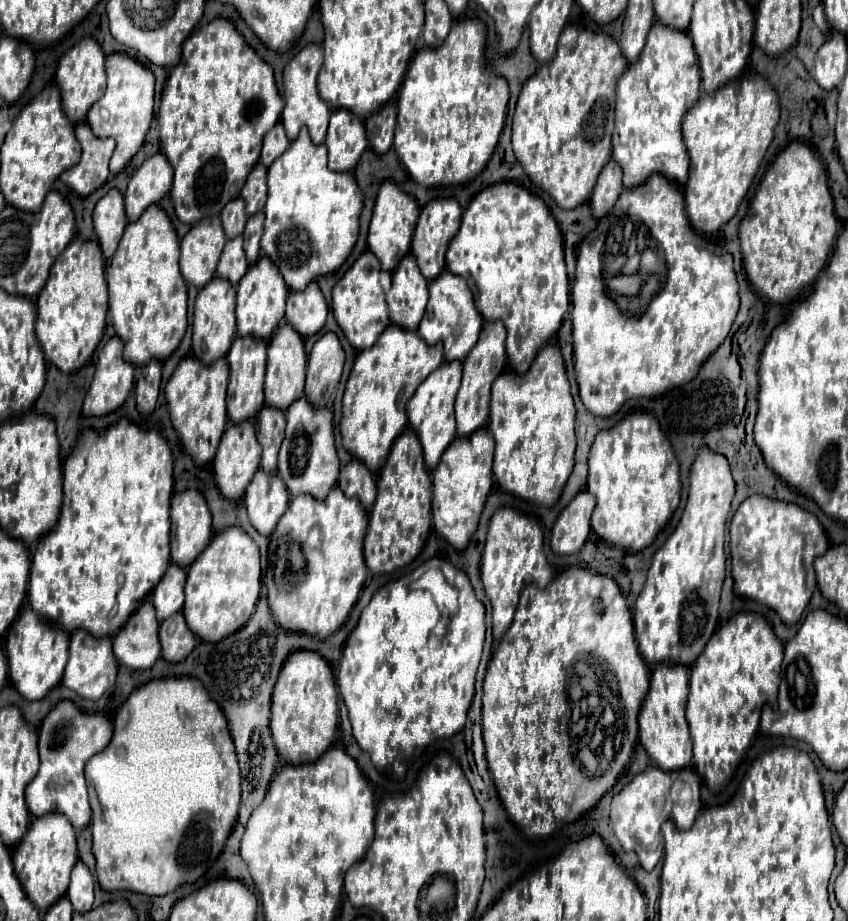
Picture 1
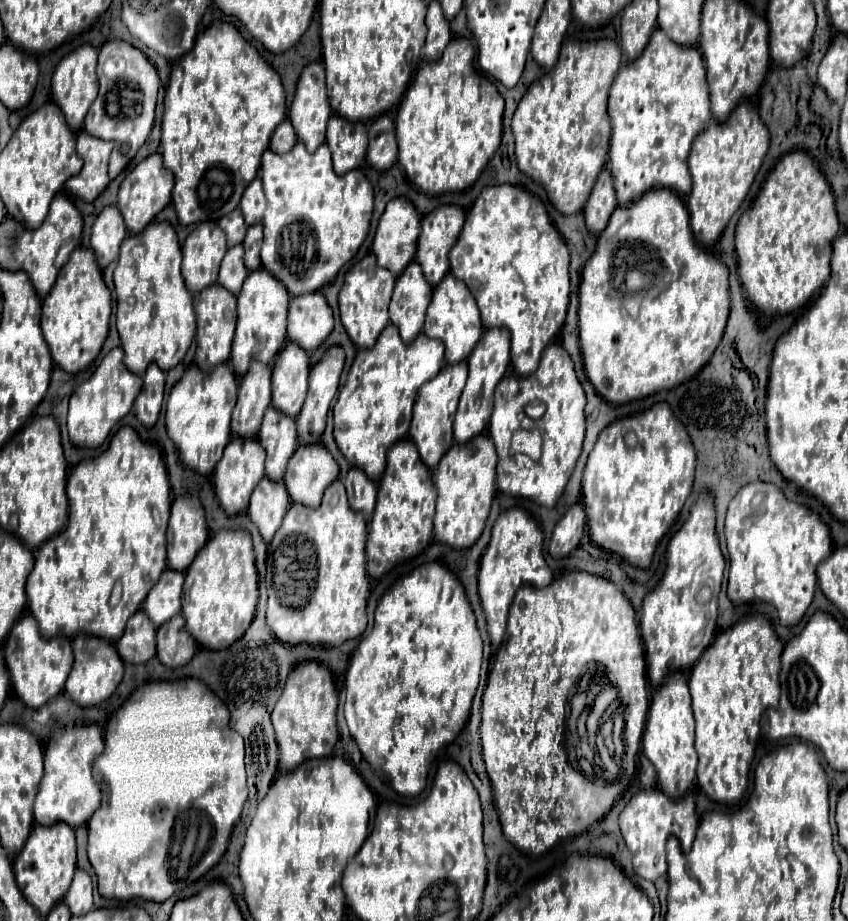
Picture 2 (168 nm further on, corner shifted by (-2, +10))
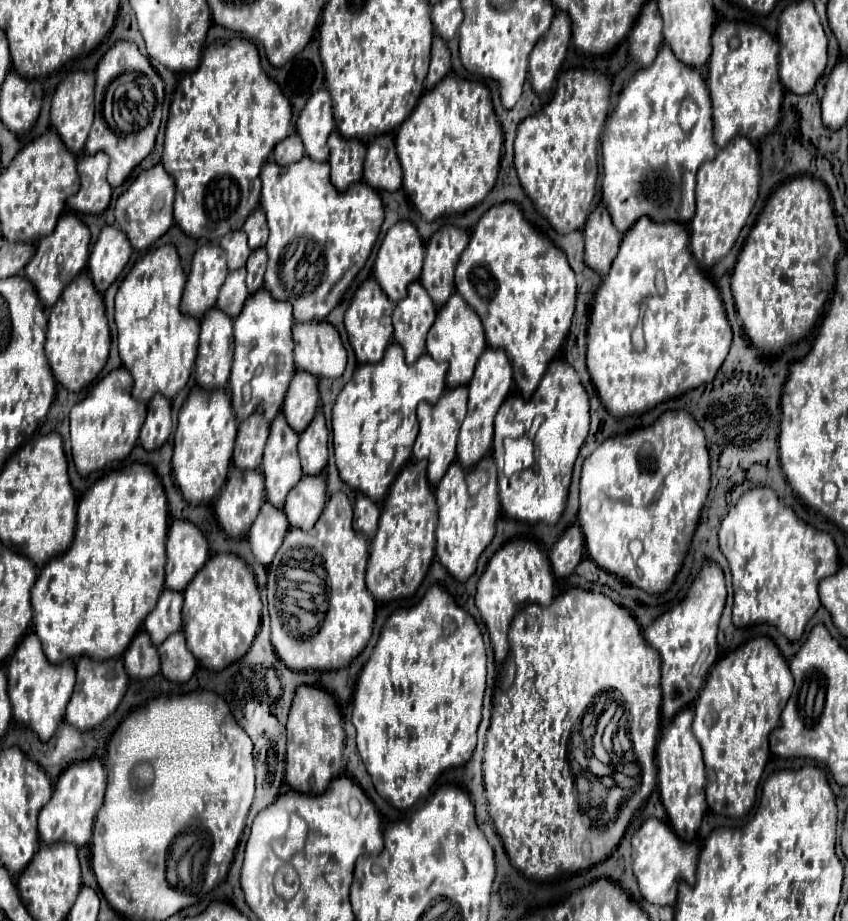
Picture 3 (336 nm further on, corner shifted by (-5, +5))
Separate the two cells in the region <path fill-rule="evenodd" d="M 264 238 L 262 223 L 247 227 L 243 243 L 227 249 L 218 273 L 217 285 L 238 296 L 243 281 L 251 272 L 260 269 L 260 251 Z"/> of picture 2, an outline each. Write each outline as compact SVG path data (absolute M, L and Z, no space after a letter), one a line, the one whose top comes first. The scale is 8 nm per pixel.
M262 223L254 224L251 227L247 227L245 239L243 239L242 246L244 246L244 263L247 267L247 271L250 273L260 269L261 259L260 251L264 238L264 229Z
M239 244L227 249L218 273L217 285L238 296L243 281L250 274L244 263L244 246Z

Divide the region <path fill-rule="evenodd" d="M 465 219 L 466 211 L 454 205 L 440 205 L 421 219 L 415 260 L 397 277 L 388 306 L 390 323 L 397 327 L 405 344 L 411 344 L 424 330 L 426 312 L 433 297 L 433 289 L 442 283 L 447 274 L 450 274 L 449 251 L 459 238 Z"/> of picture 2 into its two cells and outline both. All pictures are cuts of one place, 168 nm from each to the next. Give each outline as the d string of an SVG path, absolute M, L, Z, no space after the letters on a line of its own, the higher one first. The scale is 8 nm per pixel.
M446 205L434 208L430 214L421 219L418 246L416 249L415 262L421 267L424 279L432 287L438 287L443 278L450 274L449 251L465 225L466 211L458 206Z
M415 261L397 277L388 311L390 323L399 330L403 343L411 344L422 334L433 289Z

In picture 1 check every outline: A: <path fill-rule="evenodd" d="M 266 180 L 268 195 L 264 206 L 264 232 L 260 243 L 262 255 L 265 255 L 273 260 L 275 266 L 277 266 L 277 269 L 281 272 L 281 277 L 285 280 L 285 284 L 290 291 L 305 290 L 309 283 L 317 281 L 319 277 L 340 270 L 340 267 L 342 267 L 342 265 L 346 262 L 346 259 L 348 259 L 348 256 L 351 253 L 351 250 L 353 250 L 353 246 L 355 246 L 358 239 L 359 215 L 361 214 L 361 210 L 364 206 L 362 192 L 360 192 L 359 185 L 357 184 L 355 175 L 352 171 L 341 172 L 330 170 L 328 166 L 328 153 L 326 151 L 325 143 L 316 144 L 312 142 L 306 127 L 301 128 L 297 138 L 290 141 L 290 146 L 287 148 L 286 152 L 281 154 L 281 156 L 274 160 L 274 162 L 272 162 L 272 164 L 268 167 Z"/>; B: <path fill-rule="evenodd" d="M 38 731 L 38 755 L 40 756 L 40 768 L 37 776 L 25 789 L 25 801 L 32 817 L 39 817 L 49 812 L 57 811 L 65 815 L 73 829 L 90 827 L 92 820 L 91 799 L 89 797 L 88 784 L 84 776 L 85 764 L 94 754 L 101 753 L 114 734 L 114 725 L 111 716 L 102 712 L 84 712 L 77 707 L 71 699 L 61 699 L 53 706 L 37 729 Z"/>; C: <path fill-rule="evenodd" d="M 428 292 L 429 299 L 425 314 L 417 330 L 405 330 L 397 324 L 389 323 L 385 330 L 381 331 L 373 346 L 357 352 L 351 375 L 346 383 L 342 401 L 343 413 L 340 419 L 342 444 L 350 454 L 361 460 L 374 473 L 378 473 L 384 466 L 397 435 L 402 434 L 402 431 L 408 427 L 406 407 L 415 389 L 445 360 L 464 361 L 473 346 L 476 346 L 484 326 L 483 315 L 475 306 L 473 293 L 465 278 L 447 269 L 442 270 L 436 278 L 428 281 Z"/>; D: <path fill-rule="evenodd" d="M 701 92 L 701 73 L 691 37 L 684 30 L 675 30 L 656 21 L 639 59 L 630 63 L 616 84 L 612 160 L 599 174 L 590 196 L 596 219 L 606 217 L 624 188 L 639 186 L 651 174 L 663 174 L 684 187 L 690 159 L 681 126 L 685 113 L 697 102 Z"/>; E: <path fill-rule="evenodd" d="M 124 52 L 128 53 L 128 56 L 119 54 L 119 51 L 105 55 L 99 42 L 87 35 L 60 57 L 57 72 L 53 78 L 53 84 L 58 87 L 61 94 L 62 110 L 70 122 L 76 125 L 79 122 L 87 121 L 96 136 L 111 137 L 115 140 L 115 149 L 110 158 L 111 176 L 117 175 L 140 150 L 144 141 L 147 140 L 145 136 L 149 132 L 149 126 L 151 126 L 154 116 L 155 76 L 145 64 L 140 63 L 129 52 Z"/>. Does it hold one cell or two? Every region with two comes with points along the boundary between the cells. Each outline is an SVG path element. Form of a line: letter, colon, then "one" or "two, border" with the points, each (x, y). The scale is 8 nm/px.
A: one
B: one
C: two, border (416, 330), (430, 344), (440, 341), (445, 359)
D: two, border (612, 159), (622, 169), (621, 179), (624, 187)
E: two, border (106, 55), (104, 91), (90, 106), (85, 116), (86, 120)

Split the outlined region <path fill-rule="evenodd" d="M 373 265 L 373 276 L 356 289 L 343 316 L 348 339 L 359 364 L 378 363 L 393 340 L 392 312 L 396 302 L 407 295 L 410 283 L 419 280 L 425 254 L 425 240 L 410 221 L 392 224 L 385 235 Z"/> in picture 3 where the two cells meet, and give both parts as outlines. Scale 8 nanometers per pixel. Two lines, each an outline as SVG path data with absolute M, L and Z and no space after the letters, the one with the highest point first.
M405 220L392 224L385 236L376 255L373 276L391 301L398 302L406 297L410 283L419 280L425 254L425 240L416 230L416 226Z
M374 276L368 277L353 295L354 297L348 300L349 307L343 316L349 343L356 353L359 364L378 363L393 340L391 316L396 302L391 301L390 297L384 293Z

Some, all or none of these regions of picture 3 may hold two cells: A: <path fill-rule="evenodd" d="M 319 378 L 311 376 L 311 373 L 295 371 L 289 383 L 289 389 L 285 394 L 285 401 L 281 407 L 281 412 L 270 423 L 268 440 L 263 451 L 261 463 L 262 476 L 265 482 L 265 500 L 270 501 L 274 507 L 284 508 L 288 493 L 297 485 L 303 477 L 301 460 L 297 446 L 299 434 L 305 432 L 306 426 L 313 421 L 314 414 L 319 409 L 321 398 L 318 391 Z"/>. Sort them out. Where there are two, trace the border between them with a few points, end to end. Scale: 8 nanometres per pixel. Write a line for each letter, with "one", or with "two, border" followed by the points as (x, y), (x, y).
A: two, border (282, 412), (287, 424), (295, 432), (299, 433)

